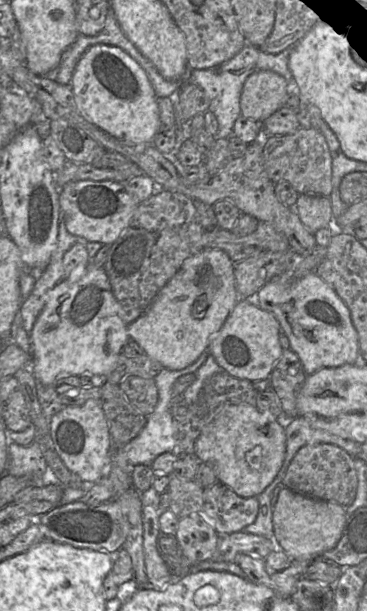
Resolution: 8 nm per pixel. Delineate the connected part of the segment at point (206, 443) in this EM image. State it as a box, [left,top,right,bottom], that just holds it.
[194,403,286,498]

